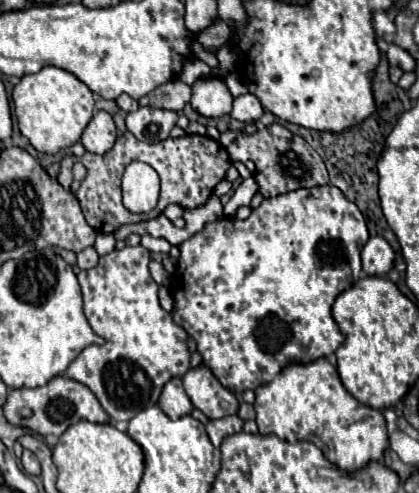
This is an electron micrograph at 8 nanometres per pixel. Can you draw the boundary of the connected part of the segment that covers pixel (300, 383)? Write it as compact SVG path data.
M326 358L308 364L288 364L272 382L258 386L254 394L260 434L274 434L291 443L310 440L340 470L352 472L364 468L370 460L380 460L388 448L388 432L382 412L360 404L350 392L346 392L336 368Z

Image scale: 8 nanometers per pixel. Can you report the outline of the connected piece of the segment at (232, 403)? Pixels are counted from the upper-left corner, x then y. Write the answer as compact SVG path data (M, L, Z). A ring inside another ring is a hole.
M204 364L188 370L182 376L182 382L192 404L208 418L224 418L238 412L238 398L224 388Z

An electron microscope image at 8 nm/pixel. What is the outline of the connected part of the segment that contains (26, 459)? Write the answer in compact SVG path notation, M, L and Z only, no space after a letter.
M24 450L24 454L22 454L22 466L24 466L24 470L28 474L40 474L40 462L38 462L38 458L30 450Z

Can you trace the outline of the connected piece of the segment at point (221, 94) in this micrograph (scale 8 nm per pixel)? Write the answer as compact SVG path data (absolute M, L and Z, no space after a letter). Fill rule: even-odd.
M200 78L192 84L192 108L206 118L220 118L232 112L232 94L220 78Z

